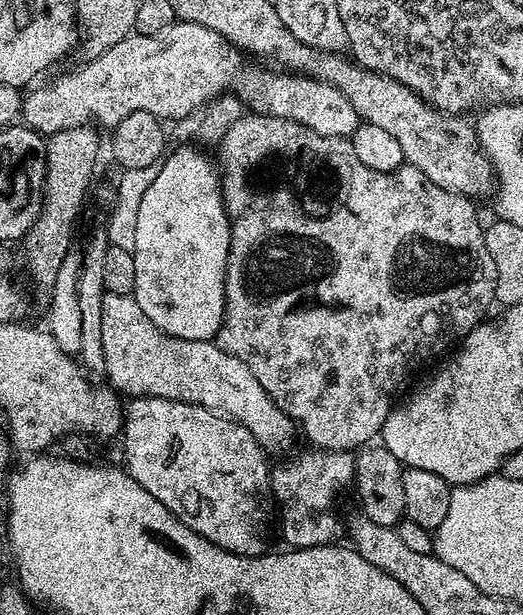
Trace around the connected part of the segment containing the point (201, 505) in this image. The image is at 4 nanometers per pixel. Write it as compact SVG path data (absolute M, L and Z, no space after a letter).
M131 398L125 406L122 442L127 473L145 488L145 492L157 496L157 500L161 500L161 504L165 504L165 508L177 515L190 530L205 536L205 540L221 549L246 558L256 558L264 553L263 521L267 514L263 505L269 502L268 455L241 423L188 402Z

